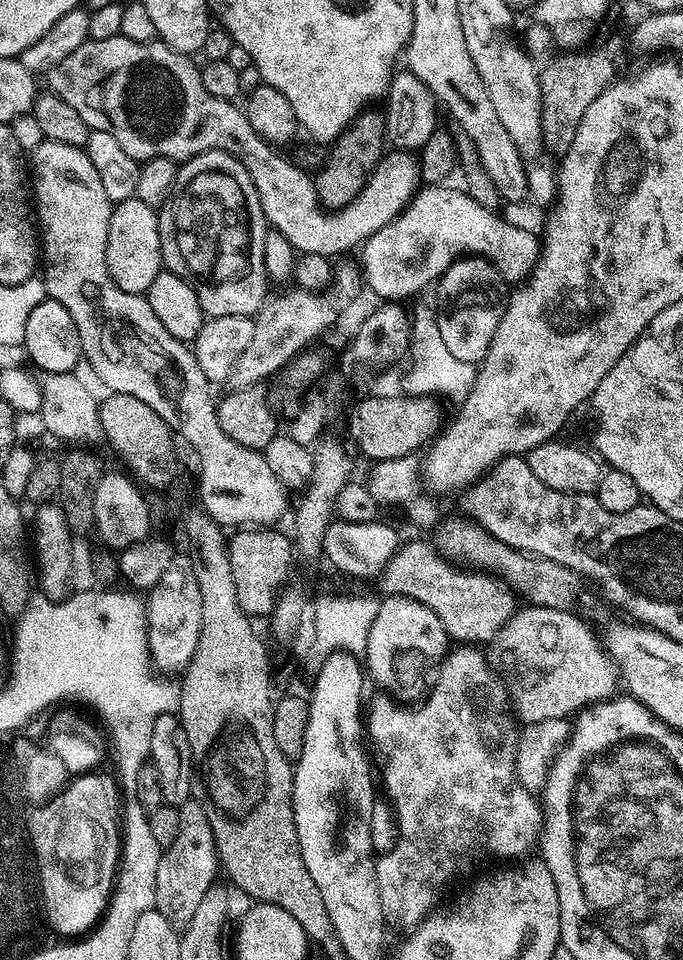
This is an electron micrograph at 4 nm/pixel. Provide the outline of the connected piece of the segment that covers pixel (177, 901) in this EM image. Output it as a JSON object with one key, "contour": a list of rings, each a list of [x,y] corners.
{"contour":[[[203,807],[194,808],[188,814],[185,813],[181,834],[163,853],[157,876],[157,911],[177,930],[184,929],[194,918],[199,903],[217,881],[217,872],[220,872],[219,856],[207,811]]]}

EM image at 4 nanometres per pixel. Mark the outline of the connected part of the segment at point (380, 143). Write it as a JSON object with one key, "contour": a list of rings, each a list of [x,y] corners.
{"contour":[[[372,108],[363,111],[335,143],[335,146],[330,150],[333,150],[330,154],[332,160],[314,178],[314,186],[324,208],[344,210],[360,198],[368,184],[368,178],[373,176],[386,153],[386,147],[384,147],[385,130],[385,118]]]}

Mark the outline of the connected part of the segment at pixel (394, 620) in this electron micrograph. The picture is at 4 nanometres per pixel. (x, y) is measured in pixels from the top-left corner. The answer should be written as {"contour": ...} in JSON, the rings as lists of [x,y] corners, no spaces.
{"contour":[[[388,596],[379,601],[377,617],[368,631],[368,644],[363,655],[368,658],[367,675],[371,679],[373,676],[393,701],[408,702],[404,700],[416,700],[425,695],[424,683],[428,675],[443,665],[449,651],[448,631],[434,610],[405,596]]]}

